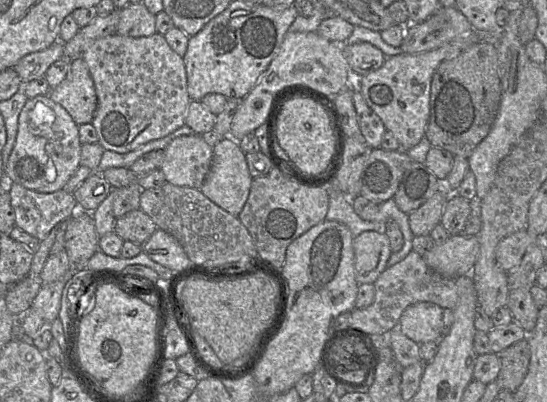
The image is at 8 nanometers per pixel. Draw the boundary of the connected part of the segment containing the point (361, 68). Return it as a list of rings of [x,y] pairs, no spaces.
[[[368,42],[342,46],[344,57],[354,79],[374,72],[386,60],[384,53]]]

